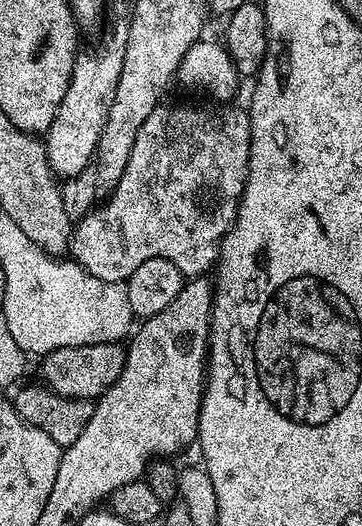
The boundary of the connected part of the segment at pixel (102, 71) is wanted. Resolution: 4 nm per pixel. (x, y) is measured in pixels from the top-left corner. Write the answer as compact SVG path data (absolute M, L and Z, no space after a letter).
M126 17L115 18L111 27L103 34L103 39L96 46L87 46L78 51L71 69L69 88L65 88L65 96L57 108L57 116L53 116L53 124L47 129L45 145L49 164L56 179L76 178L82 170L92 165L97 148L97 140L101 140L101 128L105 128L105 120L109 120L109 104L113 104L113 92L117 92L117 80L121 76L121 64L125 64L125 44L129 40L129 21Z

